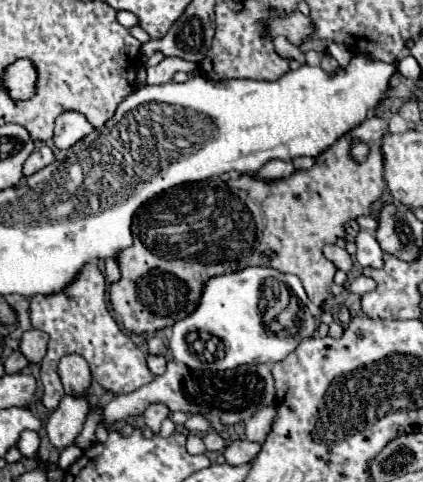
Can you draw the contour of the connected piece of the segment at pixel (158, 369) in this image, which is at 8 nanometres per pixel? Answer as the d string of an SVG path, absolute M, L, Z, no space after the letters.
M148 355L148 367L154 375L162 375L166 371L166 357L156 357L156 355Z

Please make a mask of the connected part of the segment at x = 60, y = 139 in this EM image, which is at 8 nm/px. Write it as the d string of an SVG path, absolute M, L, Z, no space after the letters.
M62 113L56 119L56 127L54 127L54 145L58 149L68 149L72 147L76 141L80 141L82 137L86 137L94 127L88 125L86 117L80 113Z

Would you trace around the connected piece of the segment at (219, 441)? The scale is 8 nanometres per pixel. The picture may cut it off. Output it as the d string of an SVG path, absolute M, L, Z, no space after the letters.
M210 431L208 435L204 435L204 445L206 445L206 451L210 453L224 451L224 439L216 431Z

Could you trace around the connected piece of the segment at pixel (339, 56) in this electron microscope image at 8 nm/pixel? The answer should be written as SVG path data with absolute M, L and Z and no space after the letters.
M332 45L328 49L328 55L332 55L340 63L340 67L346 67L350 63L350 59L352 59L352 51L348 47L344 47L344 45Z

